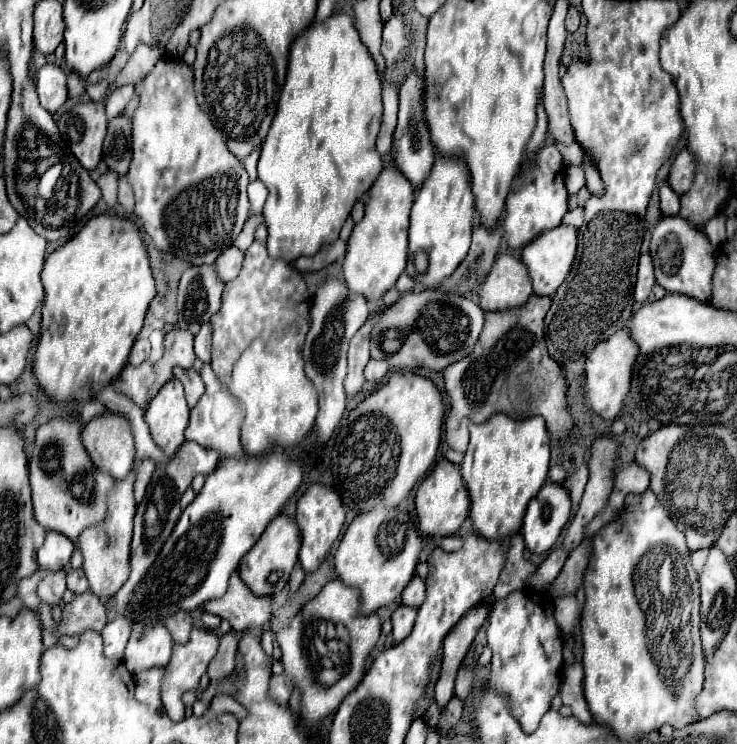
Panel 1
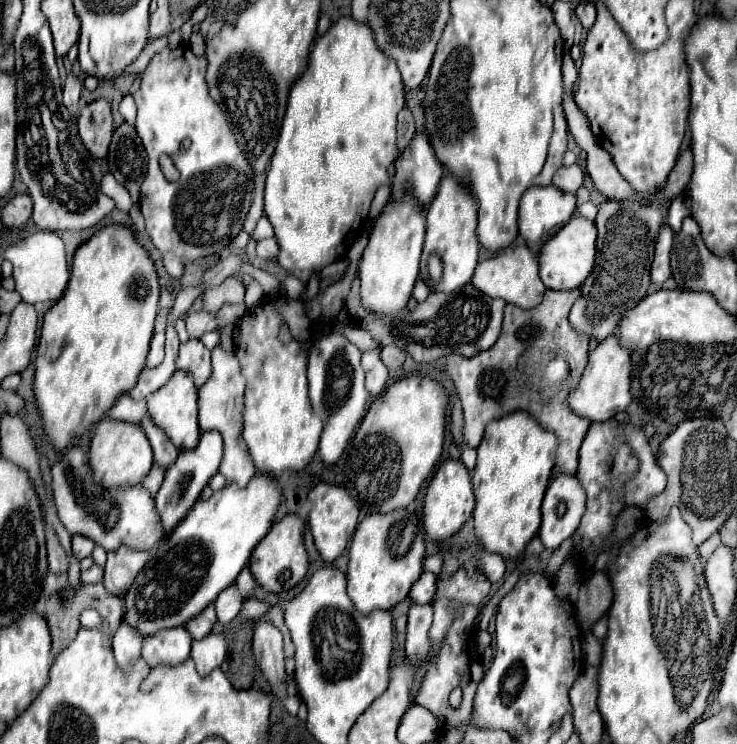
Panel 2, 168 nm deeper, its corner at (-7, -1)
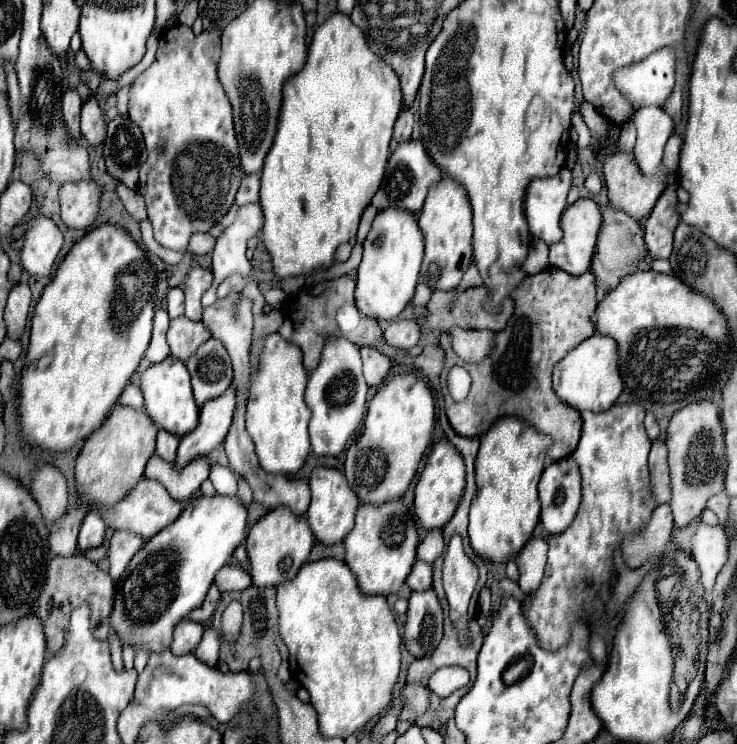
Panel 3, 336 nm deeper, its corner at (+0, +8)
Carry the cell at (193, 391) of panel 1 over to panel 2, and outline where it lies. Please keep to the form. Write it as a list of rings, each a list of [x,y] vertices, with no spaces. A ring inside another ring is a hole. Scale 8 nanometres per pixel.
[[[189,339],[181,343],[175,365],[177,369],[193,373],[195,385],[201,387],[201,383],[205,383],[211,373],[211,349],[207,349],[201,339]]]

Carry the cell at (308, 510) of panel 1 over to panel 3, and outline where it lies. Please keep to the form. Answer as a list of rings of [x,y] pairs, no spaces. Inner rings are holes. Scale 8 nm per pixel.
[[[324,466],[314,468],[310,474],[310,492],[312,492],[312,502],[306,512],[306,518],[308,518],[308,524],[310,524],[316,540],[320,540],[326,546],[344,540],[344,536],[354,526],[354,514],[360,504],[356,494],[348,488],[344,474],[334,468],[324,468]]]

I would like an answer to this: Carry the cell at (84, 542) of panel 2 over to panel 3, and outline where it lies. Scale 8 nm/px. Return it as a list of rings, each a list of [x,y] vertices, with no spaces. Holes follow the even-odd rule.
[[[88,510],[88,514],[82,520],[82,526],[80,526],[78,550],[84,552],[84,550],[100,546],[104,532],[106,532],[106,524],[102,524],[102,518],[94,510]]]

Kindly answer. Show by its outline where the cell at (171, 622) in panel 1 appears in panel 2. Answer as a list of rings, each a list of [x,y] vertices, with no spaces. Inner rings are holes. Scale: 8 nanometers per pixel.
[[[209,605],[205,611],[201,611],[197,617],[193,617],[185,625],[185,629],[191,633],[193,639],[201,639],[201,637],[205,637],[205,635],[211,633],[211,629],[213,629],[215,623],[217,623],[217,613],[215,613],[215,607]]]

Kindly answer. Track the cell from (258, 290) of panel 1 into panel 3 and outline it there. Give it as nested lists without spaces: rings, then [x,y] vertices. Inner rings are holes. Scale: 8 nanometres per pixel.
[[[270,334],[262,340],[262,348],[258,354],[258,362],[256,368],[252,370],[250,376],[250,396],[248,396],[248,410],[246,410],[246,432],[250,434],[254,448],[256,448],[256,456],[260,466],[266,472],[272,474],[296,474],[308,452],[310,452],[310,440],[308,440],[308,420],[312,416],[312,412],[308,410],[306,402],[304,402],[304,388],[308,382],[308,372],[302,364],[302,352],[296,344],[284,340],[280,334]]]

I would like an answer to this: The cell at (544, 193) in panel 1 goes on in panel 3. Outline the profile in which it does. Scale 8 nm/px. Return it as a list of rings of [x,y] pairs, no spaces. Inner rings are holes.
[[[562,168],[560,174],[550,178],[536,178],[528,184],[524,194],[524,214],[528,230],[534,238],[544,240],[548,246],[562,238],[560,214],[566,208],[570,190],[570,170]]]

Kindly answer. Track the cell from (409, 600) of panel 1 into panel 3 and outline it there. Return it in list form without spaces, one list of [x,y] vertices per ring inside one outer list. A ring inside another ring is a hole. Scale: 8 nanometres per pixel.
[[[418,560],[410,572],[410,576],[406,578],[406,584],[416,590],[416,592],[422,592],[422,590],[428,590],[432,586],[432,566]]]

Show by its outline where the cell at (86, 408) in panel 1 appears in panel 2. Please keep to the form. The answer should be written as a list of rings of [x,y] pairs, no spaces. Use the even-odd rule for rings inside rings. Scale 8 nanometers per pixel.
[[[121,395],[117,403],[109,409],[107,417],[119,419],[119,421],[129,421],[129,423],[139,423],[147,415],[147,403],[145,399],[135,401],[129,395]]]

